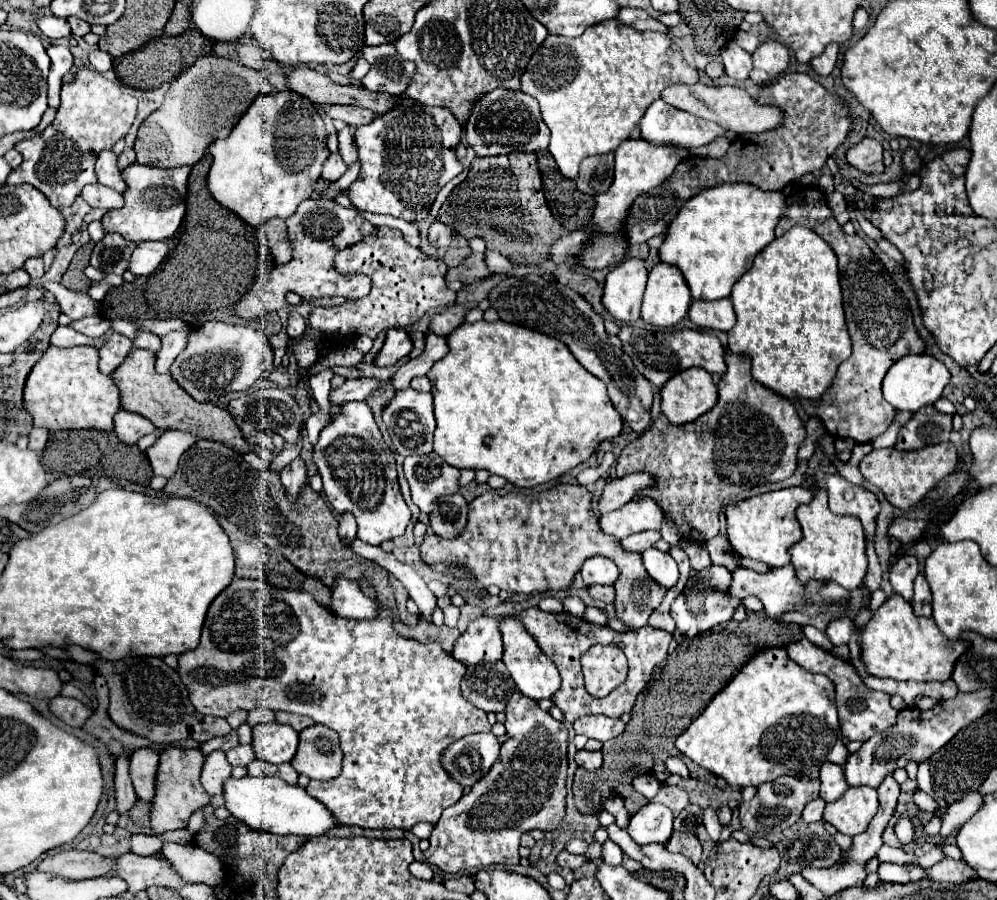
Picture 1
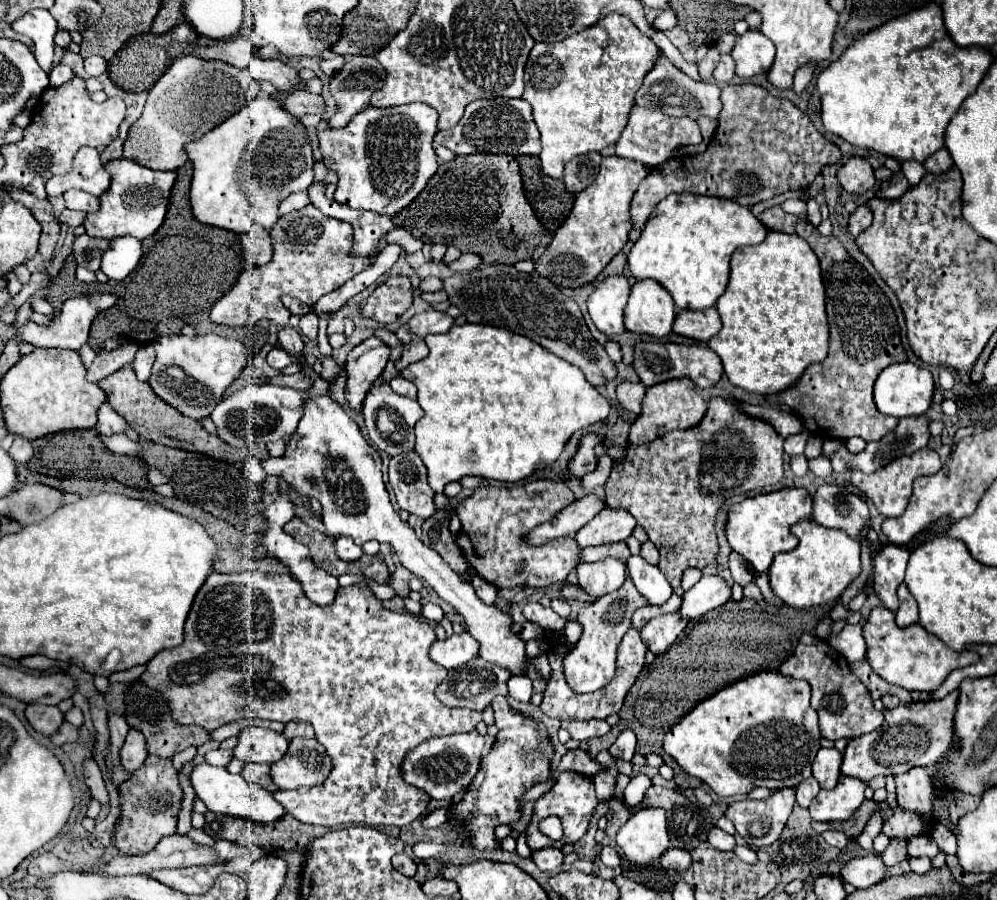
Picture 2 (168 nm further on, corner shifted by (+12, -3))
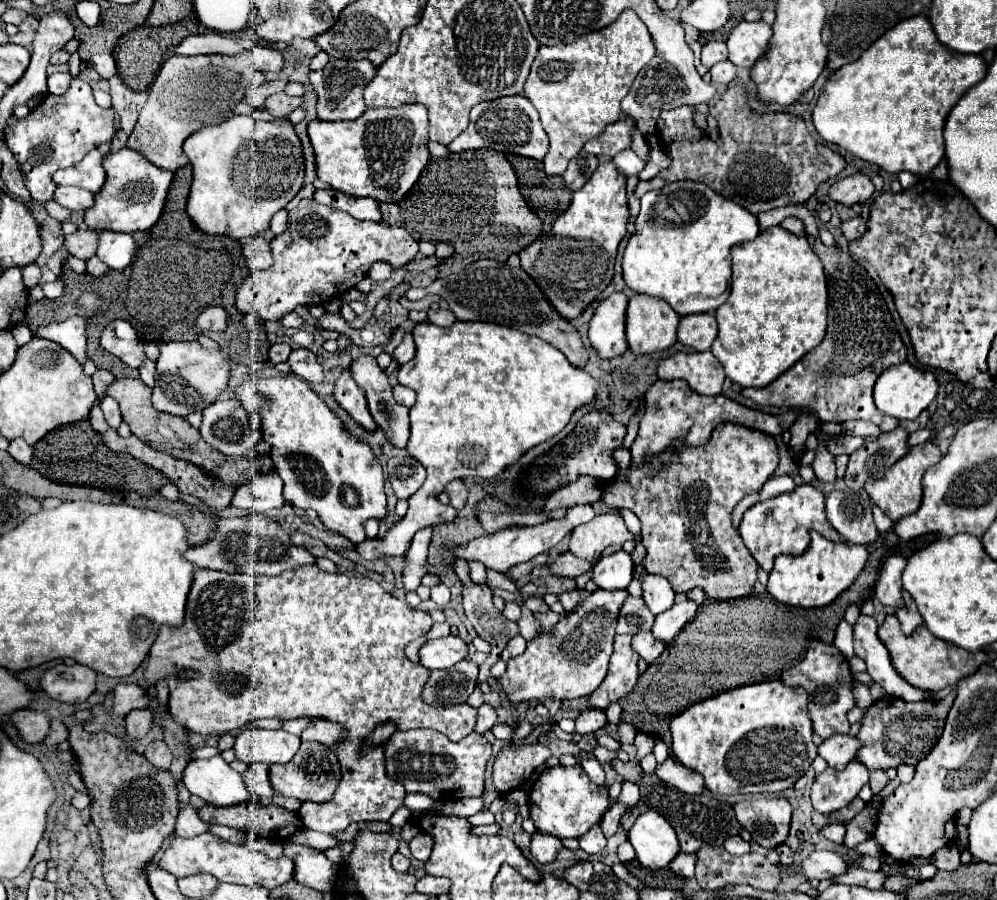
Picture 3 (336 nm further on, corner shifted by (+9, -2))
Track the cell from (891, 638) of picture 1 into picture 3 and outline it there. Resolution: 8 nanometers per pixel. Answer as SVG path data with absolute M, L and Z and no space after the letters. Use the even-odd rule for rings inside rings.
M886 616L884 624L878 630L878 636L882 638L886 648L890 650L894 668L900 672L902 678L906 678L916 688L922 688L922 690L928 690L928 692L938 692L938 690L952 686L952 684L960 682L962 678L976 672L976 666L972 664L970 652L966 652L966 650L962 650L954 644L948 646L948 642L930 634L930 630L926 630L926 626L920 626L918 630L914 630L912 636L904 636L902 630L900 630L898 618Z

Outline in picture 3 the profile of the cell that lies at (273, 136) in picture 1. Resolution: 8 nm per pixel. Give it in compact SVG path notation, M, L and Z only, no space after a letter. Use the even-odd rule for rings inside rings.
M254 110L248 116L230 116L216 126L206 126L190 134L184 142L184 152L192 164L194 174L186 212L192 222L206 234L240 240L268 230L272 216L282 210L304 184L304 156L294 126L290 120L274 118L266 110Z

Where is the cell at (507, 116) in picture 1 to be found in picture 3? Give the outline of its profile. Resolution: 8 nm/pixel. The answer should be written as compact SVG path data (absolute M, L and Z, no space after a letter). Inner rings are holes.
M504 96L498 100L480 102L472 108L470 114L470 126L466 132L462 132L454 142L448 144L450 152L462 152L462 150L478 150L478 148L492 148L504 154L518 154L534 160L542 160L548 150L548 136L540 124L540 116L532 102L522 96Z

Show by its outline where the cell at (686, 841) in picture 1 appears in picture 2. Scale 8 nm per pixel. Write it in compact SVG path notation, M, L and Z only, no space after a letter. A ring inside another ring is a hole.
M667 849L661 857L661 865L667 869L675 869L675 871L685 871L691 863L691 855L687 851L679 851L679 849Z

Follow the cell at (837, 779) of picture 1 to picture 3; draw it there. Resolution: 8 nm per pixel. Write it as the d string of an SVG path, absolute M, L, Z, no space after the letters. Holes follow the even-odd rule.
M836 734L836 736L826 738L818 746L818 756L822 756L830 768L844 770L846 764L856 756L860 744L862 742L850 734Z

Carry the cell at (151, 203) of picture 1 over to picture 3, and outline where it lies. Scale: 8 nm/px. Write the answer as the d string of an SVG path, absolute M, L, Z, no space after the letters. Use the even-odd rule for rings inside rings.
M128 146L118 152L108 152L102 164L106 170L106 182L102 190L96 194L94 206L84 212L86 226L92 230L114 232L136 232L154 226L162 214L174 174L154 166L152 162L148 162L146 156L142 156L136 150L130 150Z

